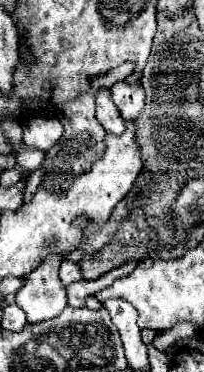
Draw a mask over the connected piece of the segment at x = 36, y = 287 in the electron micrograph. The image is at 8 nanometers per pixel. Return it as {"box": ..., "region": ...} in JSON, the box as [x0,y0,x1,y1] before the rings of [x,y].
{"box":[16,255,68,323],"region":[[[56,255],[46,257],[38,269],[24,277],[26,283],[16,293],[16,305],[28,315],[28,323],[54,319],[68,305],[66,287],[58,277],[60,261]]]}

